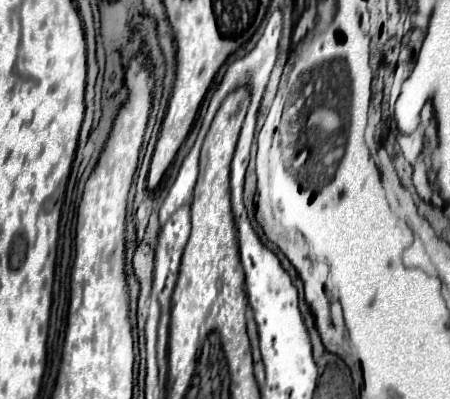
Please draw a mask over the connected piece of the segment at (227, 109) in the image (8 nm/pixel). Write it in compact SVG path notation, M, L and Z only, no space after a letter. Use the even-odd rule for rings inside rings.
M248 87L232 91L220 105L202 145L200 171L230 171L238 133L248 111Z

